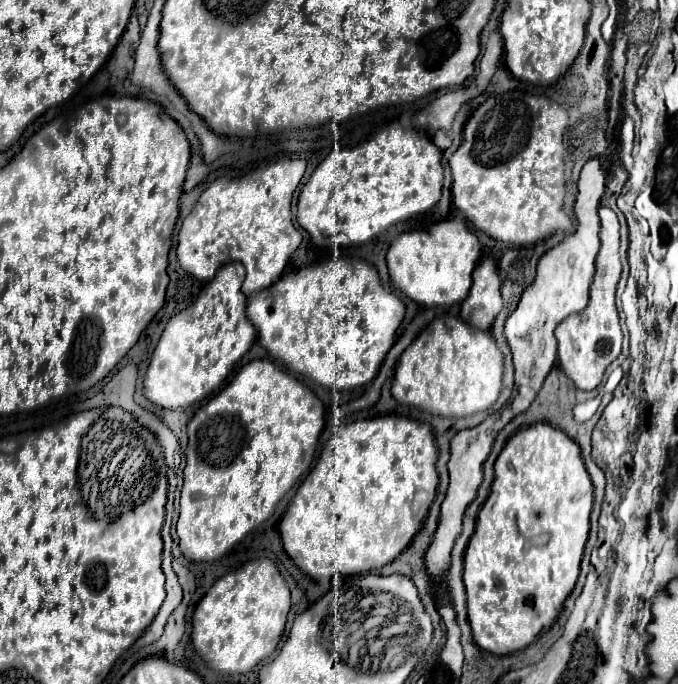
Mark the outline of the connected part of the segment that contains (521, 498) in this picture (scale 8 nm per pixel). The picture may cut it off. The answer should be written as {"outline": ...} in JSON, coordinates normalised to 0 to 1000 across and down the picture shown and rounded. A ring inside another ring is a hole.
{"outline":[[[794,617],[785,623],[776,623],[770,629],[764,629],[743,652],[743,658],[737,661],[735,673],[732,673],[732,699],[726,708],[726,719],[720,725],[720,731],[714,734],[708,751],[705,751],[705,763],[702,763],[702,778],[690,795],[687,813],[684,813],[684,857],[687,857],[687,871],[690,871],[690,909],[696,915],[696,930],[699,939],[711,947],[720,950],[732,959],[743,959],[752,953],[764,953],[773,950],[776,944],[782,944],[799,924],[805,924],[814,909],[823,904],[832,877],[841,871],[841,865],[850,857],[853,839],[855,839],[855,819],[861,810],[861,798],[867,789],[867,775],[870,775],[870,749],[873,749],[873,705],[870,696],[861,684],[861,673],[858,673],[858,661],[855,652],[838,640],[829,629],[811,623],[808,617]],[[805,787],[802,798],[788,798],[791,789]]]}

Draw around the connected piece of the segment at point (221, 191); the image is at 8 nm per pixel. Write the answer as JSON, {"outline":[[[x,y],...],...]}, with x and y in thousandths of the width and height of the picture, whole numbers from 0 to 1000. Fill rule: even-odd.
{"outline":[[[416,231],[351,260],[319,260],[268,325],[263,386],[286,406],[310,412],[330,386],[357,383],[363,395],[357,427],[363,433],[404,415],[445,354],[445,342],[431,330],[428,298],[448,251],[451,234]]]}

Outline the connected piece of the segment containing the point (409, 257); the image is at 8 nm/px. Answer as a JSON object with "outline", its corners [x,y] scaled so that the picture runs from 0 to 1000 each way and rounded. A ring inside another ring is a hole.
{"outline":[[[664,319],[643,325],[625,336],[590,342],[569,371],[572,401],[581,421],[622,447],[667,447],[690,433],[696,418],[696,395],[708,380],[711,360],[690,336],[684,322]]]}

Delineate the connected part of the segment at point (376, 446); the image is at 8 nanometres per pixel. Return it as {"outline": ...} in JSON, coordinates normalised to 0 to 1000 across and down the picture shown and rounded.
{"outline":[[[575,605],[558,608],[558,611],[546,611],[546,614],[527,614],[501,621],[478,651],[469,678],[460,684],[460,690],[442,708],[437,725],[428,734],[425,749],[419,751],[419,757],[413,763],[413,784],[416,784],[416,792],[419,792],[419,804],[425,807],[425,813],[437,822],[437,827],[445,836],[451,836],[454,842],[460,842],[463,849],[481,844],[487,855],[493,855],[496,851],[491,849],[493,846],[497,848],[497,845],[506,845],[509,842],[509,846],[512,846],[519,841],[540,839],[540,836],[549,836],[549,833],[560,833],[563,827],[569,827],[572,822],[578,822],[581,816],[590,813],[590,807],[605,795],[605,789],[619,775],[622,760],[631,751],[631,743],[634,743],[634,737],[640,731],[643,711],[646,711],[646,690],[640,684],[643,667],[646,667],[646,658],[643,658],[643,649],[640,649],[640,637],[634,632],[634,623],[631,620],[619,620],[612,613],[599,608]]]}

